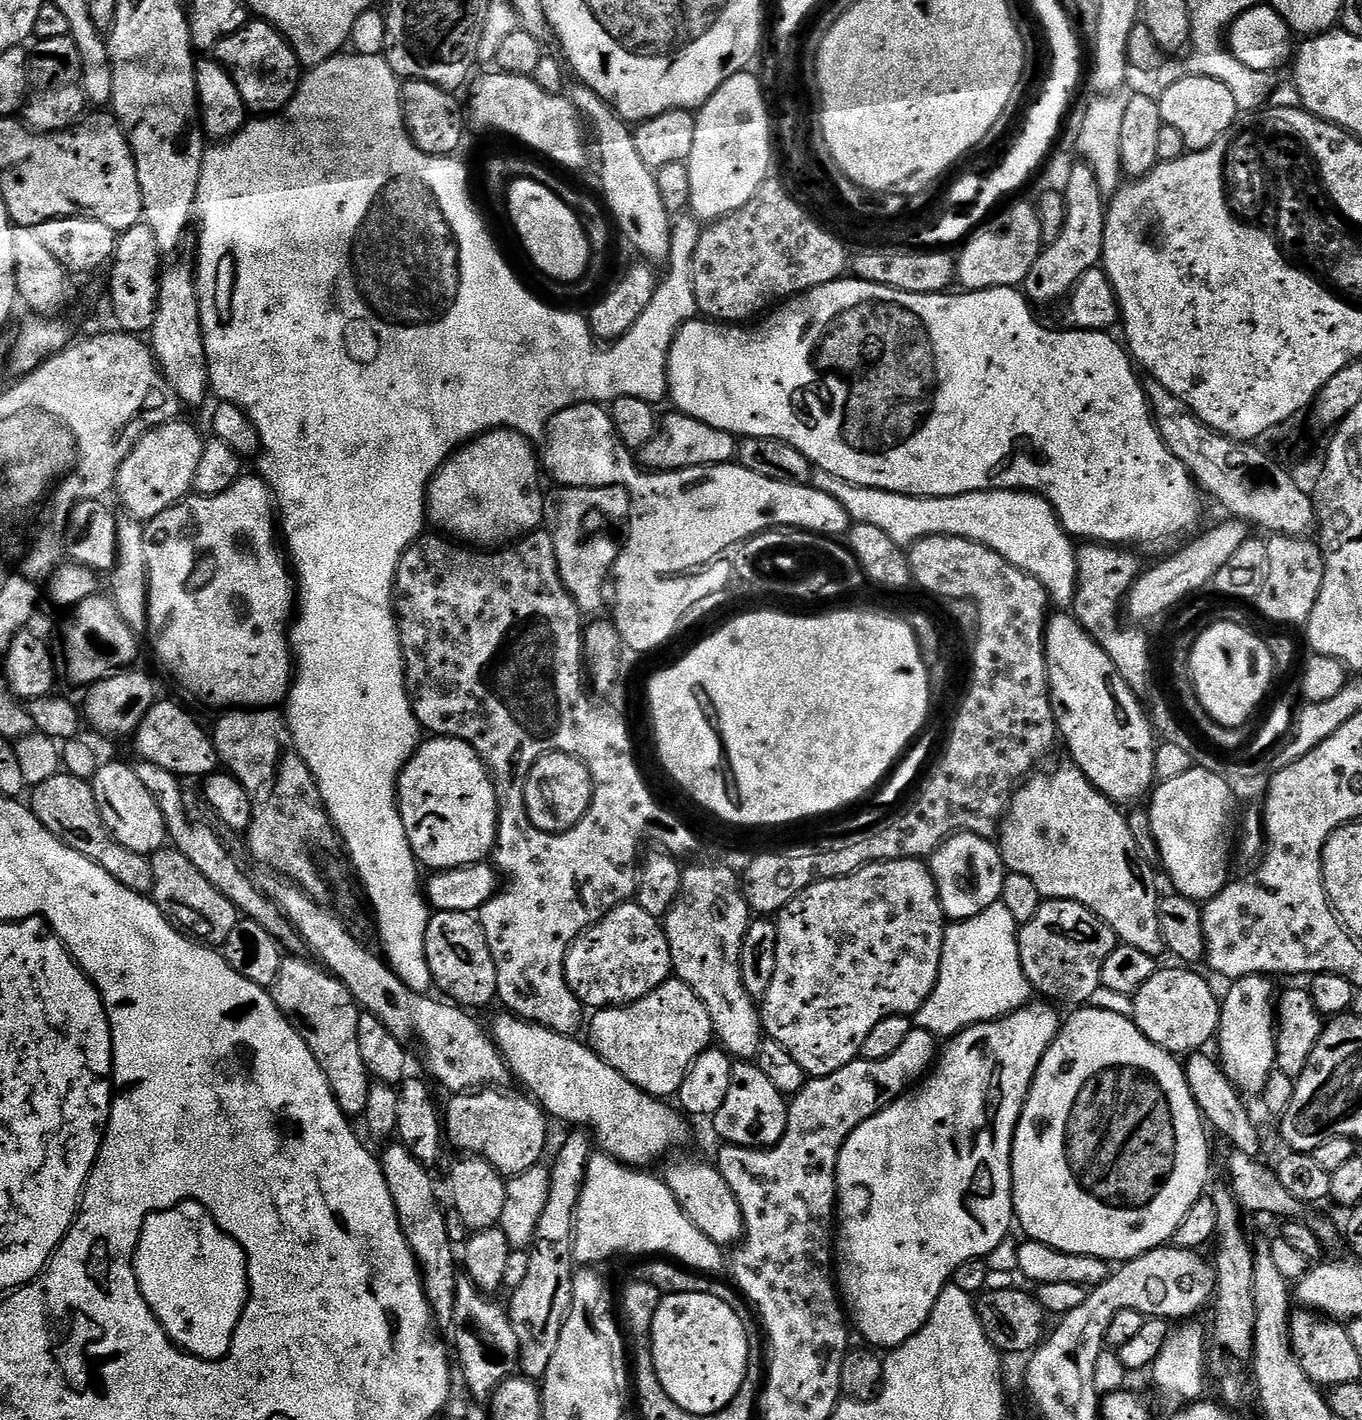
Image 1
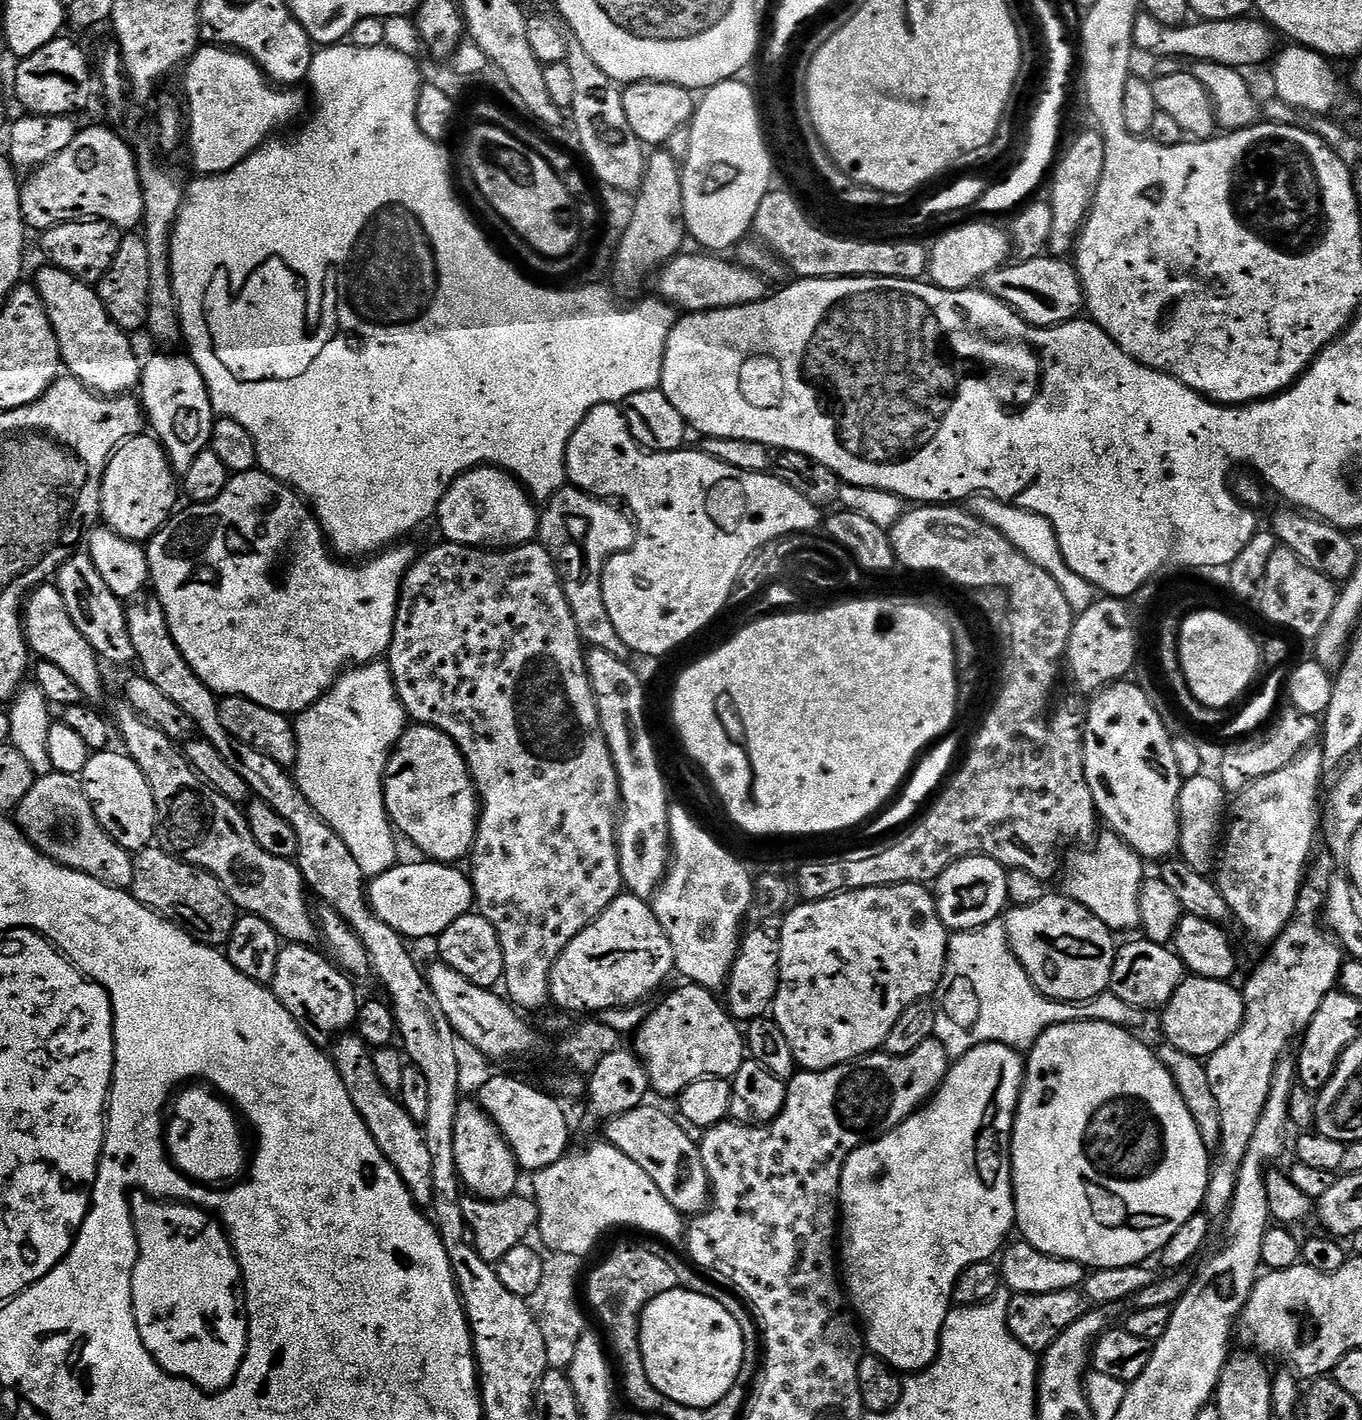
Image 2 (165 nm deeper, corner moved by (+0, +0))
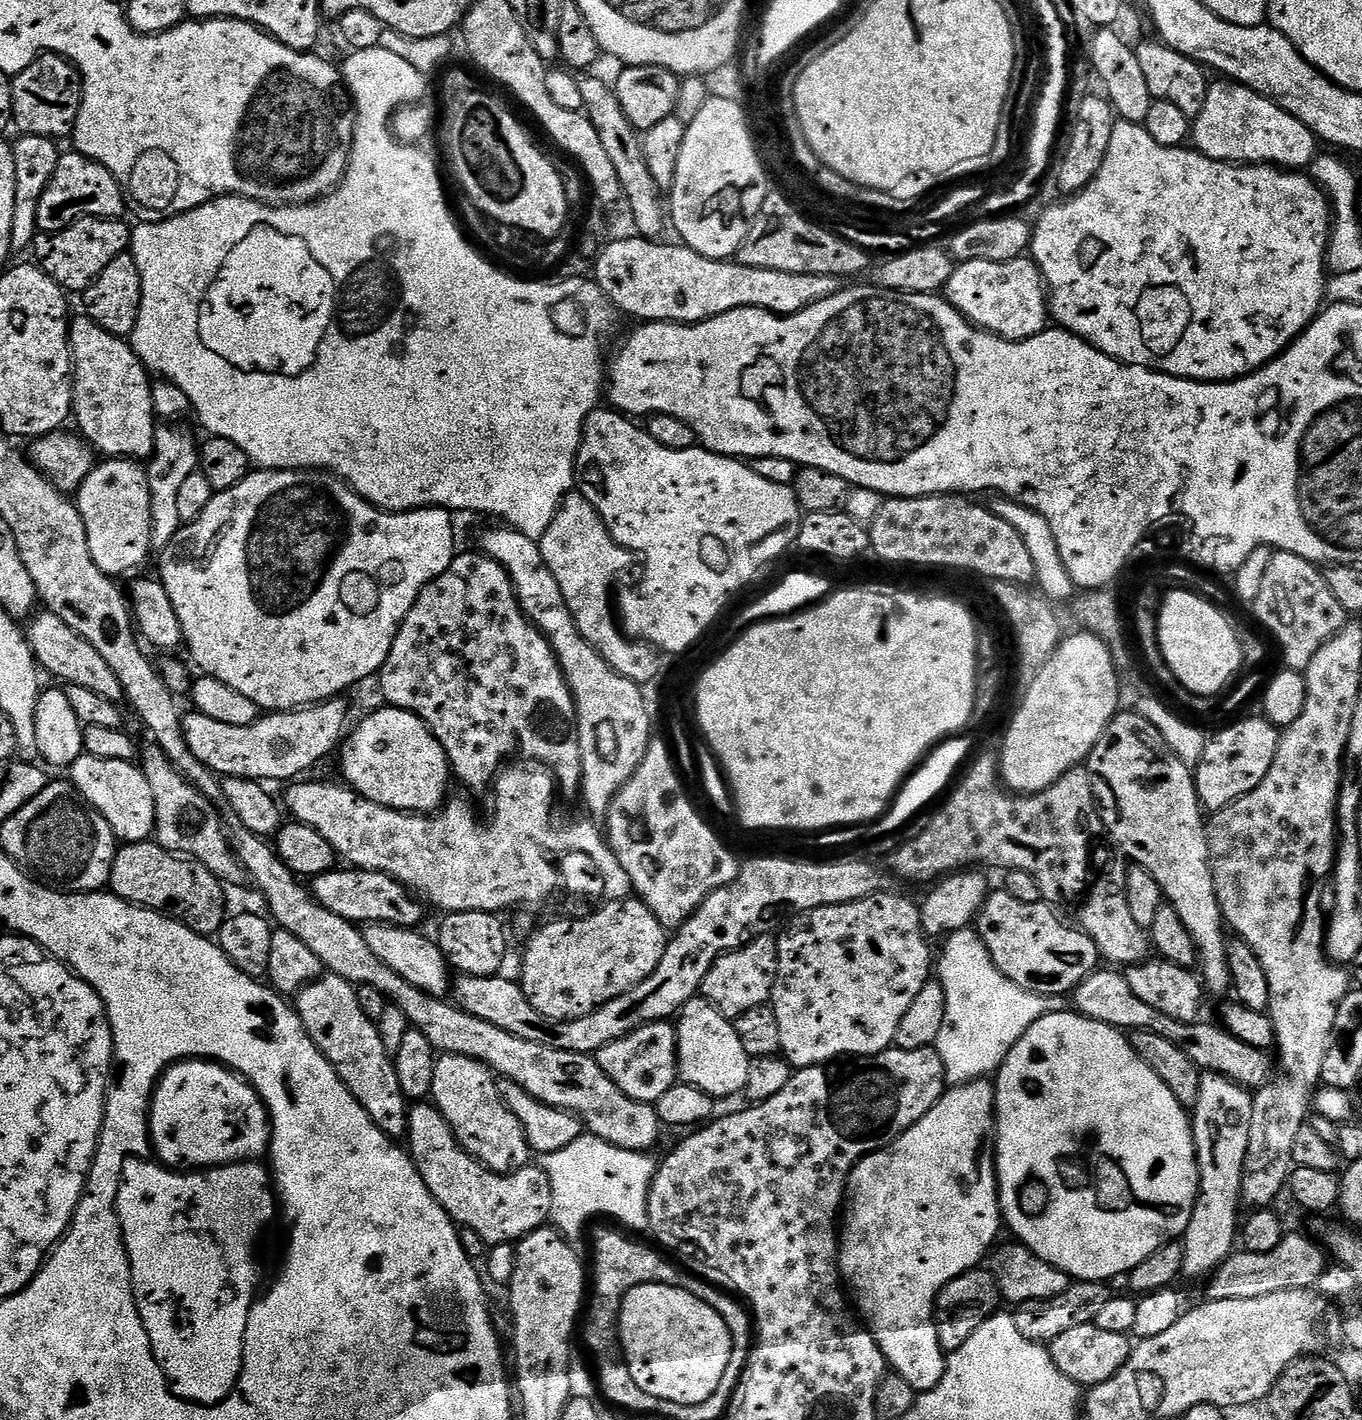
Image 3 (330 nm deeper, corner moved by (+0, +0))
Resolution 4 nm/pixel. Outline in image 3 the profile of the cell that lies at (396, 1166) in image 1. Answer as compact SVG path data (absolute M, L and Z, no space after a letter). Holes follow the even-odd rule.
M321 975L320 979L305 984L299 992L295 993L294 1007L304 1024L304 1029L310 1034L320 1053L332 1063L338 1078L342 1078L350 1094L354 1094L358 1103L372 1115L373 1122L390 1137L407 1137L409 1109L402 1094L402 1086L398 1086L398 1074L393 1057L382 1042L377 1021L366 1018L366 1014L362 1014L362 1006L358 1006L358 994L354 985L341 976Z

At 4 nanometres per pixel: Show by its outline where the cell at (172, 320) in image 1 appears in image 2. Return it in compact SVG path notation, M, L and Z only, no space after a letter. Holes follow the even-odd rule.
M187 355L145 359L140 370L138 396L151 435L160 441L169 464L186 466L209 447L214 423L212 403L199 370Z

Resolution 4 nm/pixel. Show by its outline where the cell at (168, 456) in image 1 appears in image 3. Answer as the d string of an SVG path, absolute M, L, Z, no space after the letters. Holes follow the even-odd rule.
M108 458L100 463L83 480L74 502L86 526L94 566L107 576L121 578L134 571L153 551L148 473L143 463L133 460Z

